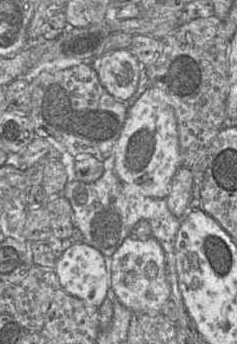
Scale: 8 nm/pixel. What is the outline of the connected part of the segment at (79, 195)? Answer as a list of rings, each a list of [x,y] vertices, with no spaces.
[[[106,168],[103,175],[93,183],[83,183],[79,180],[67,182],[62,195],[67,198],[71,204],[73,209],[74,225],[82,232],[84,242],[98,249],[105,257],[112,257],[123,241],[130,236],[131,230],[137,222],[141,220],[148,221],[152,227],[152,237],[160,243],[164,251],[167,281],[171,288],[170,299],[172,299],[174,304],[180,305],[180,307],[186,311],[178,286],[175,259],[175,241],[181,219],[175,217],[170,212],[166,199],[150,198],[138,194],[130,187],[124,185],[112,168]]]

